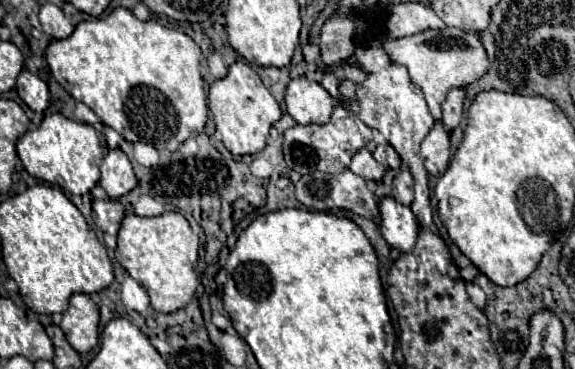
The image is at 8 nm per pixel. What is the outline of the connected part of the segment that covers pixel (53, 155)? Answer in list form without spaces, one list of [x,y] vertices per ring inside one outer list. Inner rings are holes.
[[[50,114],[36,130],[26,132],[18,140],[16,150],[30,176],[60,186],[74,196],[88,194],[100,180],[100,164],[104,154],[96,130],[90,124],[68,120],[62,114]]]

